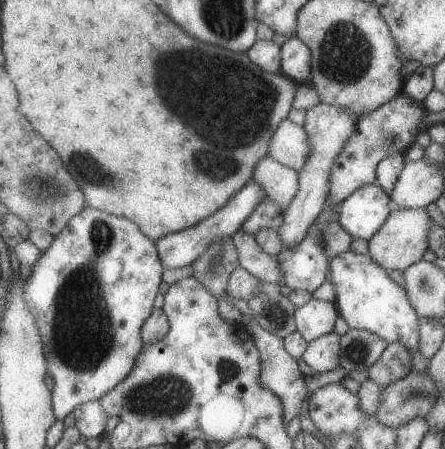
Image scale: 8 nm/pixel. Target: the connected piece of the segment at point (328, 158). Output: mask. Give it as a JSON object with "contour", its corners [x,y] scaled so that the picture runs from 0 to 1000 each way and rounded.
{"contour":[[[721,229],[688,245],[679,281],[694,312],[699,336],[694,336],[690,359],[667,381],[663,441],[654,443],[649,461],[638,470],[631,492],[618,510],[634,550],[649,550],[649,546],[658,550],[672,532],[681,532],[681,523],[690,519],[694,501],[712,488],[712,479],[717,479],[717,470],[726,461],[735,425],[739,425],[744,367],[748,367],[753,350],[762,345],[766,330],[775,323],[775,314],[784,310],[784,301],[793,296],[798,274],[807,269],[807,263],[804,256],[789,252],[789,247]]]}

